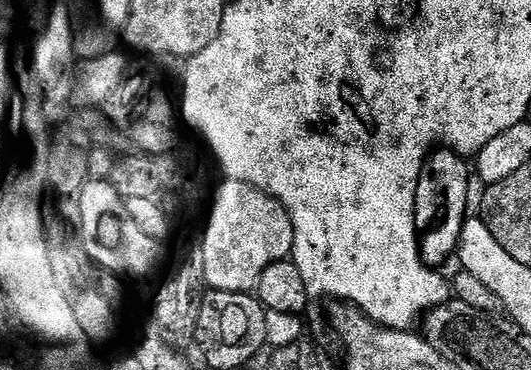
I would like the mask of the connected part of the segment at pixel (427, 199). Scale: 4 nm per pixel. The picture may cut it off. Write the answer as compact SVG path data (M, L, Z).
M441 148L439 151L433 152L432 156L428 158L426 162L426 168L424 170L423 177L420 178L420 190L418 191L418 195L416 196L416 211L418 214L418 221L421 226L428 225L428 230L423 230L422 233L422 242L421 242L421 252L424 259L424 264L429 267L444 267L440 265L444 265L448 261L448 256L455 254L457 250L460 248L461 237L464 234L464 225L467 224L468 218L470 216L470 210L468 210L468 196L472 193L472 177L474 181L474 173L470 168L469 162L468 165L463 156L459 153L452 152L451 149Z

